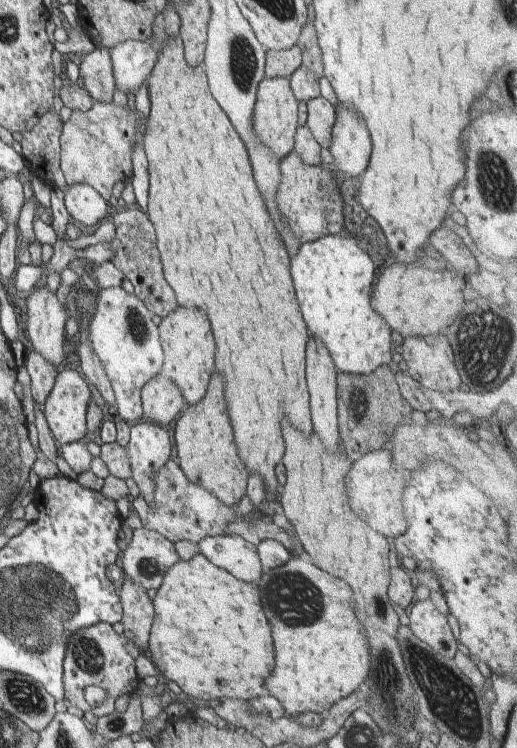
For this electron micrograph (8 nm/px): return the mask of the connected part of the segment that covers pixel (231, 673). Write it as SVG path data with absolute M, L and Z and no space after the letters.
M201 553L188 562L179 560L168 568L154 600L154 619L151 625L147 655L159 675L175 682L182 689L182 697L197 702L218 699L246 701L267 694L265 679L275 666L270 626L262 611L261 597L256 583L236 579L230 572L209 562Z

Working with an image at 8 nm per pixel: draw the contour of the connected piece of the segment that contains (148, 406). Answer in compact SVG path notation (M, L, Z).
M158 374L141 391L143 417L150 423L168 428L172 420L188 407L180 390L173 382Z

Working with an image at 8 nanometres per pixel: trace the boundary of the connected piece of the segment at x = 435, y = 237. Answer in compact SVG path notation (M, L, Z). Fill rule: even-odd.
M441 229L432 233L430 242L434 248L443 255L449 266L456 272L468 277L471 273L478 272L480 265L472 252L461 238L448 229Z

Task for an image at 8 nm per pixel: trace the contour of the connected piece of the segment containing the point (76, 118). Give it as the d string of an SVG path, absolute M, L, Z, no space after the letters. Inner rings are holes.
M113 100L108 103L104 103L101 101L94 101L93 106L88 111L82 111L80 109L72 110L72 116L70 116L70 120L68 122L63 124L62 133L59 139L61 152L61 170L65 177L65 182L67 185L72 184L79 184L79 183L85 183L86 185L89 185L91 188L94 188L99 194L101 198L104 198L104 201L108 202L108 200L111 197L111 189L113 188L114 184L116 182L125 182L126 179L129 177L132 177L133 174L133 149L135 148L135 145L137 144L137 133L139 132L139 129L141 127L145 128L147 126L147 120L148 118L144 117L140 113L137 112L137 110L132 110L132 108L128 108L128 106L118 106L118 104L115 104Z

